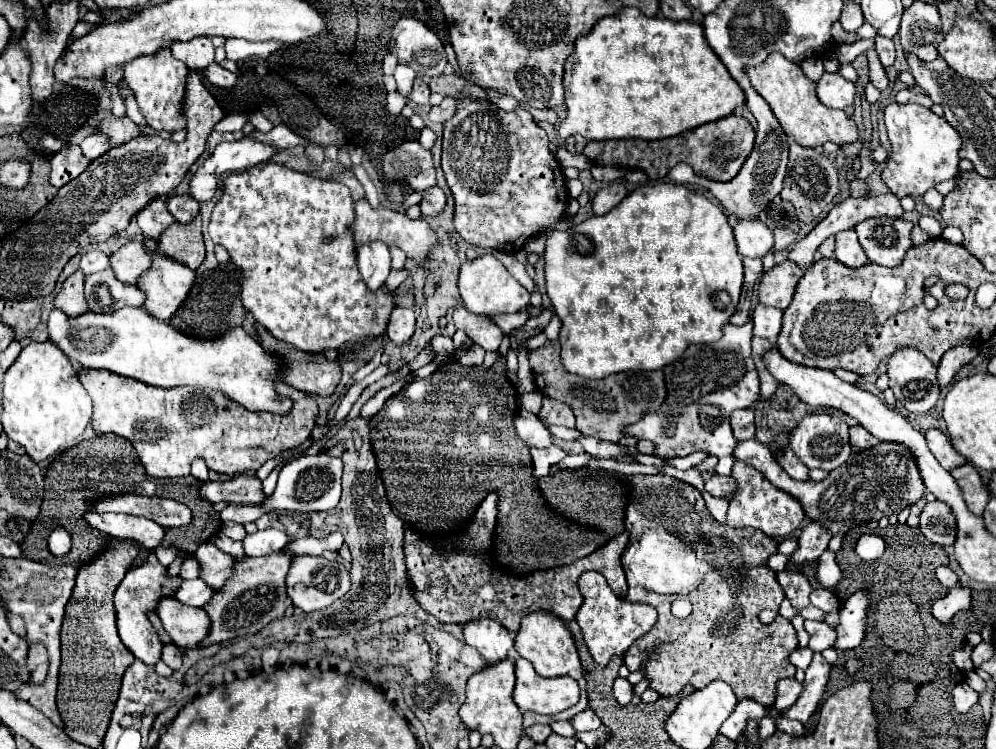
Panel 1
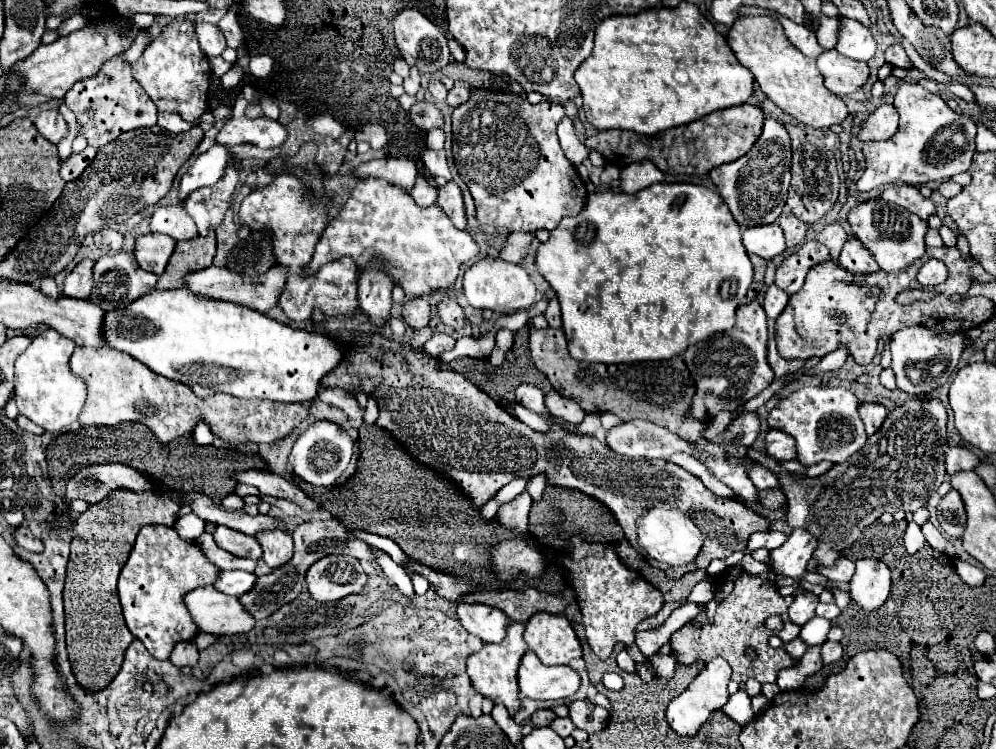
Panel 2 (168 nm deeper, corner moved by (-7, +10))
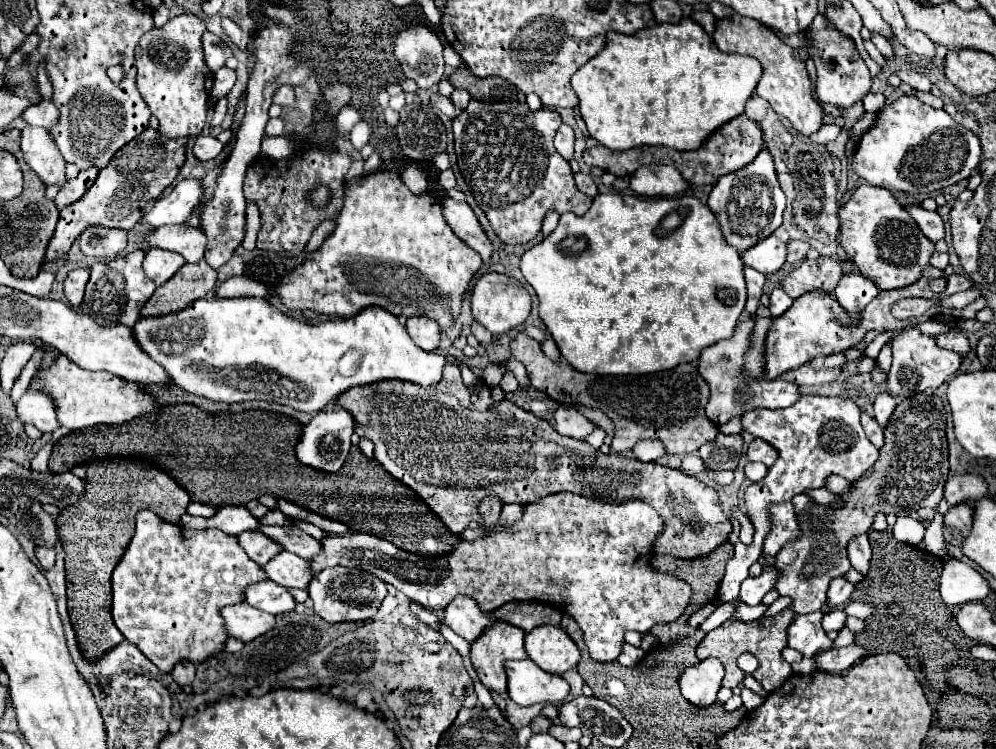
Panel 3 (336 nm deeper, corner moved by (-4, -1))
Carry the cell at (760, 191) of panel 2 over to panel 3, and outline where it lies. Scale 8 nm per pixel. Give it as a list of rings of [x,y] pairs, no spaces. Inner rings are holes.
[[[764,147],[750,165],[734,173],[722,175],[712,187],[708,207],[718,217],[726,241],[730,241],[730,245],[734,245],[738,253],[750,249],[758,241],[772,235],[772,231],[776,231],[782,225],[786,197],[778,185],[778,175],[768,147]]]

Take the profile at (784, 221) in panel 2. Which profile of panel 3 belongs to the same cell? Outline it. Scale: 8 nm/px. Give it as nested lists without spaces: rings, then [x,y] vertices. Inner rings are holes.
[[[788,241],[788,263],[798,263],[806,257],[810,245],[806,245],[804,241]]]

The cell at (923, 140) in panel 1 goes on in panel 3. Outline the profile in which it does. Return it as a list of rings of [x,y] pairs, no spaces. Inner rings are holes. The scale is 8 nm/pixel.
[[[902,95],[878,113],[876,125],[860,139],[852,169],[866,183],[904,193],[932,193],[968,179],[980,163],[980,139],[956,123],[946,111],[922,103],[916,95]]]

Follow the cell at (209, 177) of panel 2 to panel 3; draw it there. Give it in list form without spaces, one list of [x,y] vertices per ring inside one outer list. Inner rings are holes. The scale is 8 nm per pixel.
[[[182,179],[168,197],[162,197],[154,203],[140,223],[146,229],[150,229],[150,225],[156,229],[162,225],[184,223],[198,201],[202,201],[202,179]]]

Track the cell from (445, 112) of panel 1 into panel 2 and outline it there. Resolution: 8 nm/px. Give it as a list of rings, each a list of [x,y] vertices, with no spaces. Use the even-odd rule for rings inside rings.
[[[455,82],[453,88],[449,90],[449,96],[447,96],[447,104],[457,108],[461,106],[463,102],[469,100],[469,94],[471,94],[471,86],[467,82]]]

